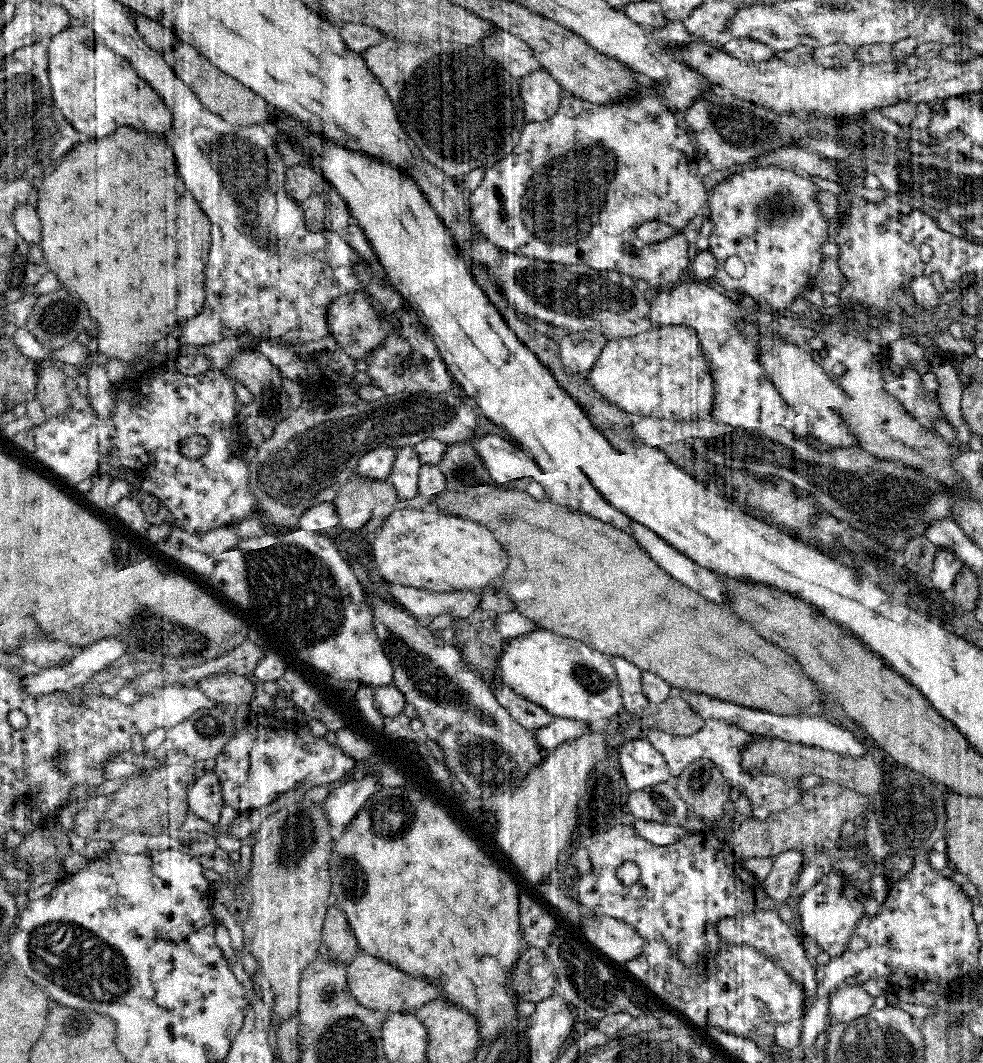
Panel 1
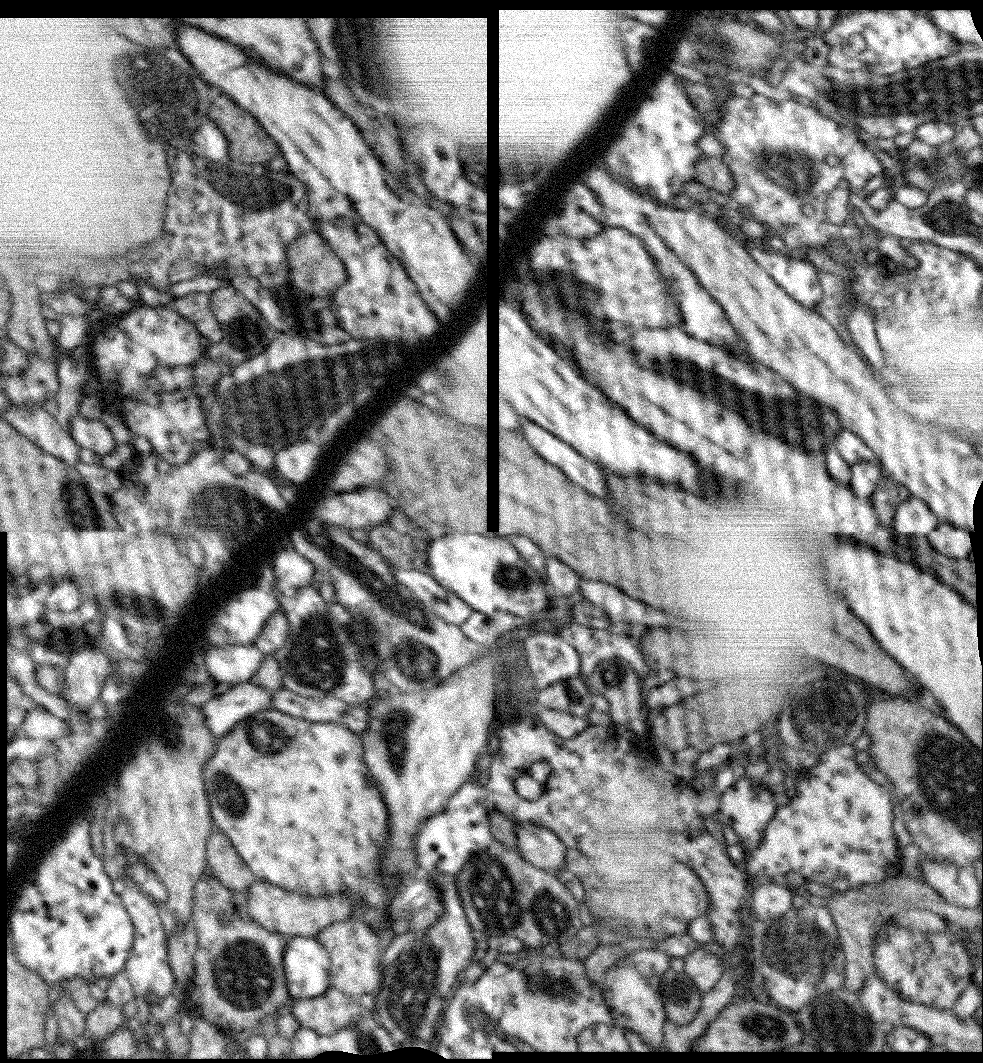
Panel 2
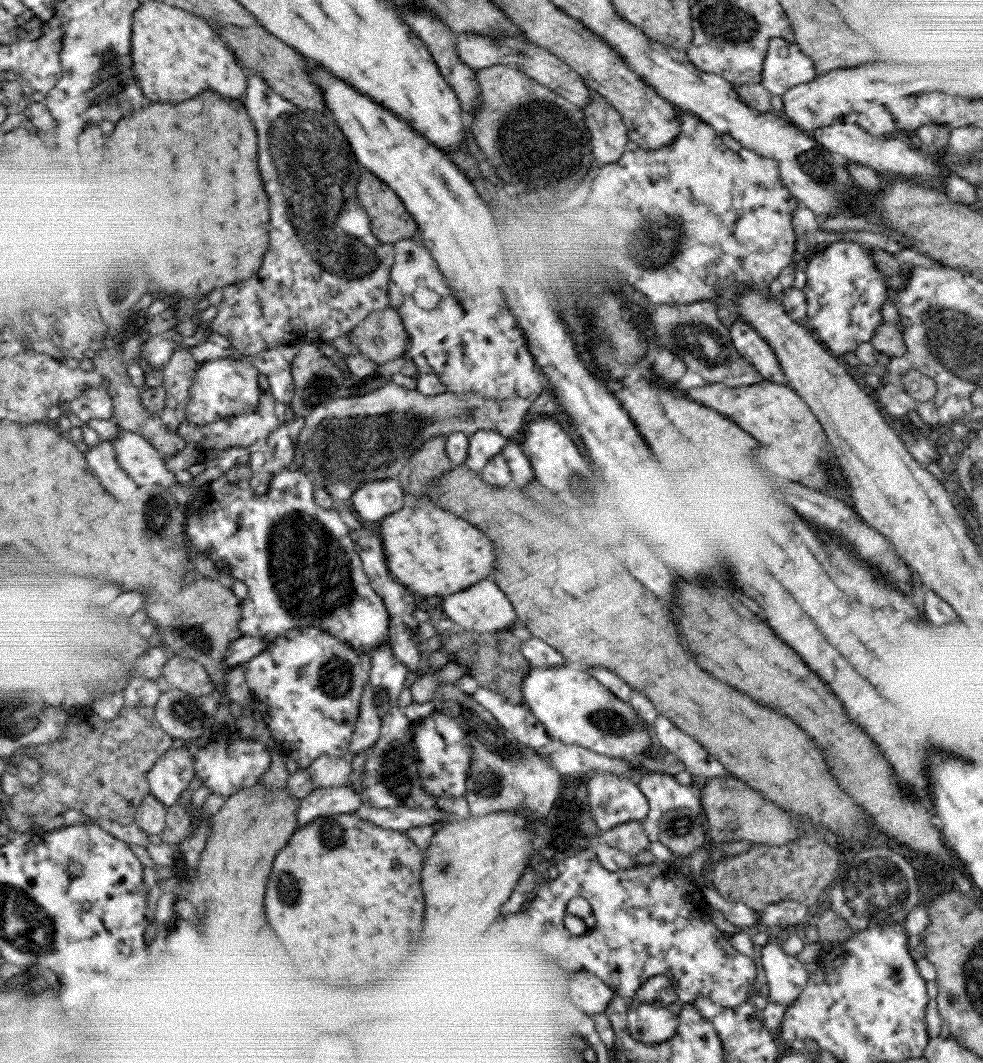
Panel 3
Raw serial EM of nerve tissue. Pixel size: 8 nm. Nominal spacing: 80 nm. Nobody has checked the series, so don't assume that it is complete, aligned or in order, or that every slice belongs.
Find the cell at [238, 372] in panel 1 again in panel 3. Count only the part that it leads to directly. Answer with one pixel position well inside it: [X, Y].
[321, 390]

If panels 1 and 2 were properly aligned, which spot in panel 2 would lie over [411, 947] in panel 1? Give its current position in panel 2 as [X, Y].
[298, 872]

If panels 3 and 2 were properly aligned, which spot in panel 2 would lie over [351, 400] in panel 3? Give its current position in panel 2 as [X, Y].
[250, 359]

